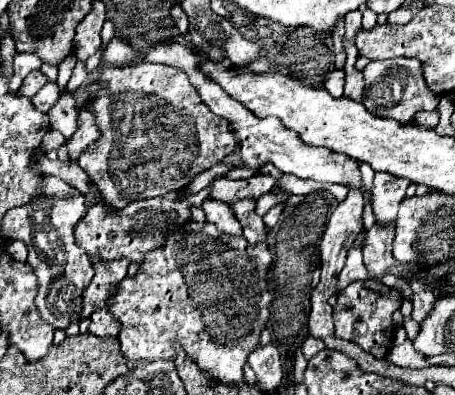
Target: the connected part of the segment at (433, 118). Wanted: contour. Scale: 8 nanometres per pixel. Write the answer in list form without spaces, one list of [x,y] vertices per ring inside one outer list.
[[[433,109],[433,111],[419,111],[415,115],[415,121],[419,125],[423,125],[423,127],[431,127],[433,129],[439,123],[439,111],[437,109]]]

